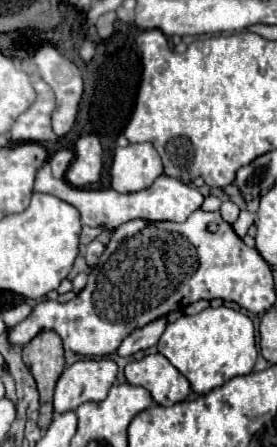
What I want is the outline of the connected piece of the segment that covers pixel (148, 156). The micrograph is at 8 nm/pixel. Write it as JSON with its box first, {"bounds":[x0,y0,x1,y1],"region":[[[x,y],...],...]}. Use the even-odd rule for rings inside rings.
{"bounds":[111,134,163,192],"region":[[[119,134],[111,166],[111,186],[117,192],[139,192],[163,176],[163,164],[150,142],[130,143]]]}

